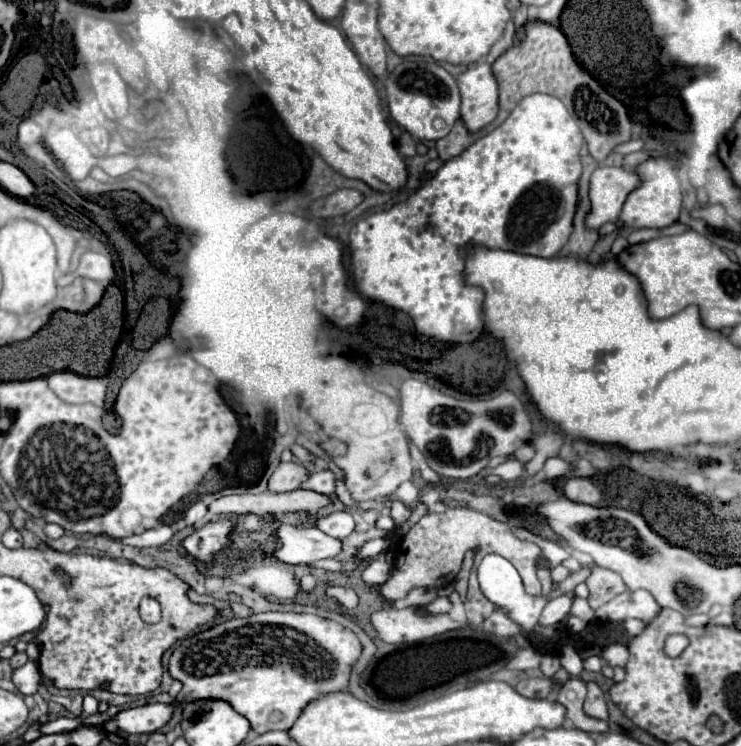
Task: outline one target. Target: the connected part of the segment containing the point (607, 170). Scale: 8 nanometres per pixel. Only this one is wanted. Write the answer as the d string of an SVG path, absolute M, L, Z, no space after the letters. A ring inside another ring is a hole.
M600 166L590 178L592 212L586 218L588 228L600 228L620 216L626 196L638 188L640 176L634 168Z

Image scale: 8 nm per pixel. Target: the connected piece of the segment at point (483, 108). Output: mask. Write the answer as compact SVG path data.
M482 62L458 76L462 94L462 122L468 132L478 132L498 114L498 84L490 64Z

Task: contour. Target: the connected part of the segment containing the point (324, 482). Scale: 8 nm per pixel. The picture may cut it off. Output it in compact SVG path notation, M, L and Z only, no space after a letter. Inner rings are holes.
M330 470L312 472L310 478L302 484L302 488L316 490L316 492L320 492L320 494L328 494L328 496L332 496L332 494L334 494L334 488L336 488L336 474L330 472Z

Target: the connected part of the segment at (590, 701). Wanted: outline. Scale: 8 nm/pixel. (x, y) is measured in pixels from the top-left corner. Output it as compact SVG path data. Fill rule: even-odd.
M586 682L588 688L588 696L584 702L584 712L592 718L600 718L600 720L608 720L608 710L606 710L606 698L602 688L596 682Z

